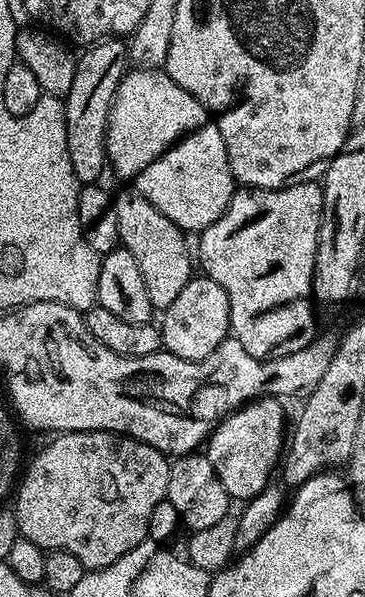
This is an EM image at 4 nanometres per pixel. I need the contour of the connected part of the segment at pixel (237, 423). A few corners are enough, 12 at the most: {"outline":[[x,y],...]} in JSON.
{"outline":[[284,407],[229,413],[206,454],[229,500],[269,486],[286,451]]}

